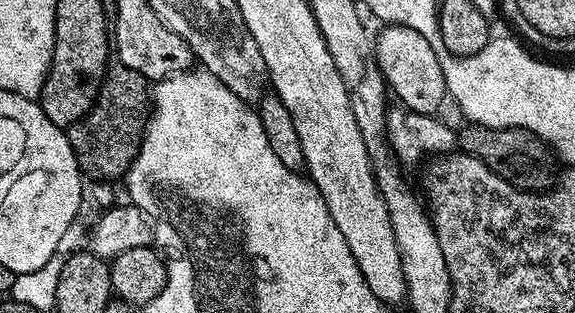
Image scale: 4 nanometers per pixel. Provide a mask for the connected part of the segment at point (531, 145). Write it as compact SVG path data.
M473 124L463 127L463 130L457 131L457 145L473 158L480 159L493 174L499 174L511 186L517 186L519 190L541 192L555 181L555 151L530 130L493 130L487 126Z

